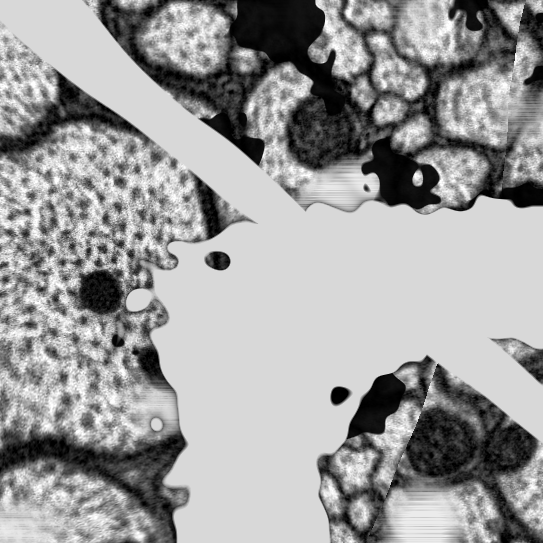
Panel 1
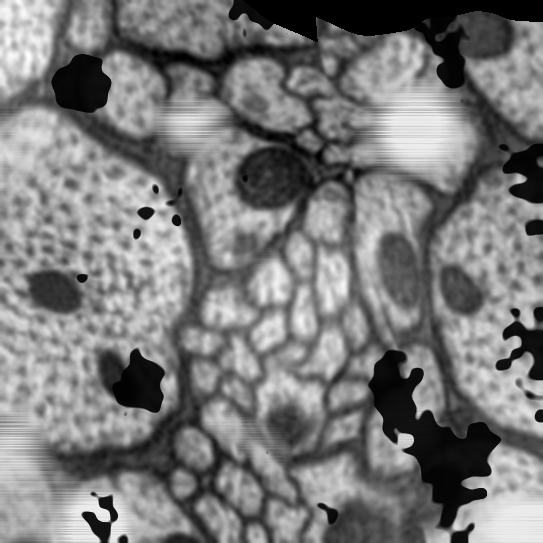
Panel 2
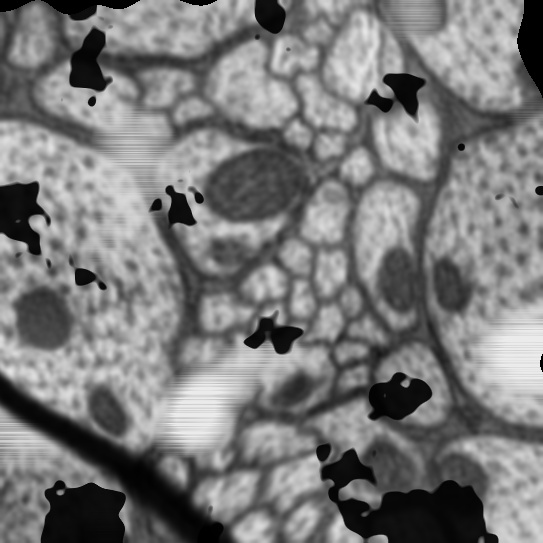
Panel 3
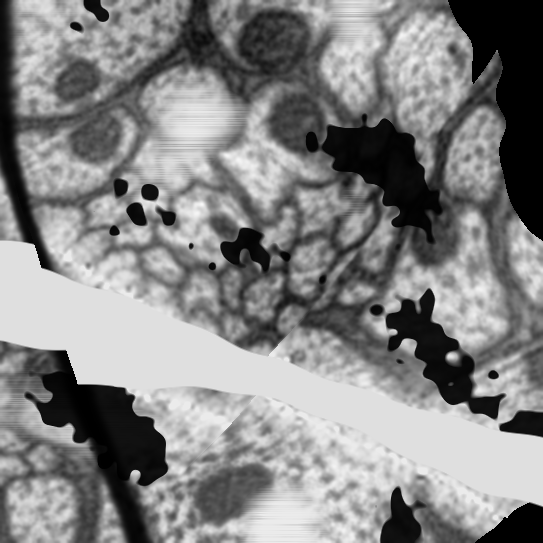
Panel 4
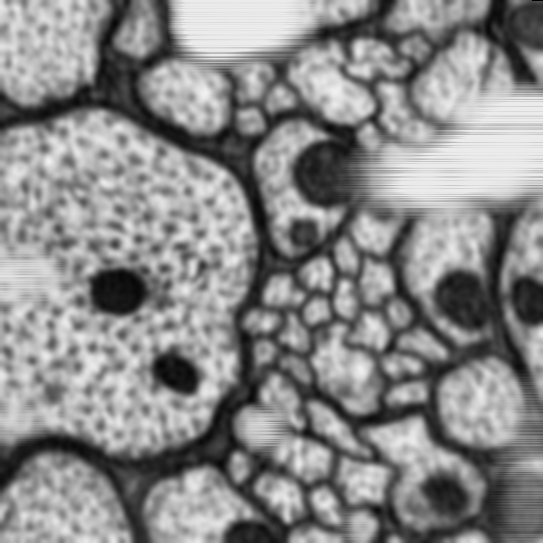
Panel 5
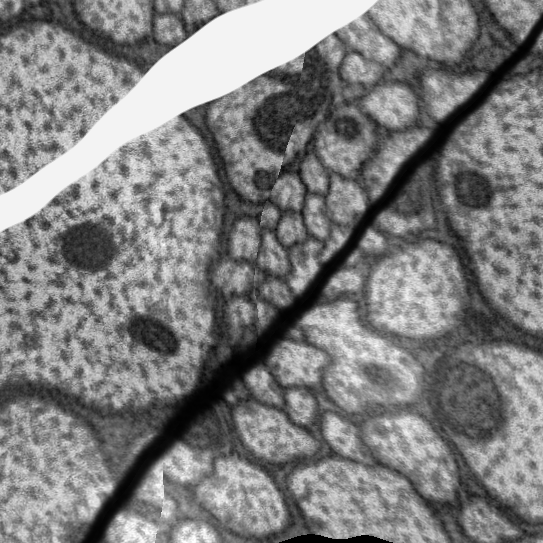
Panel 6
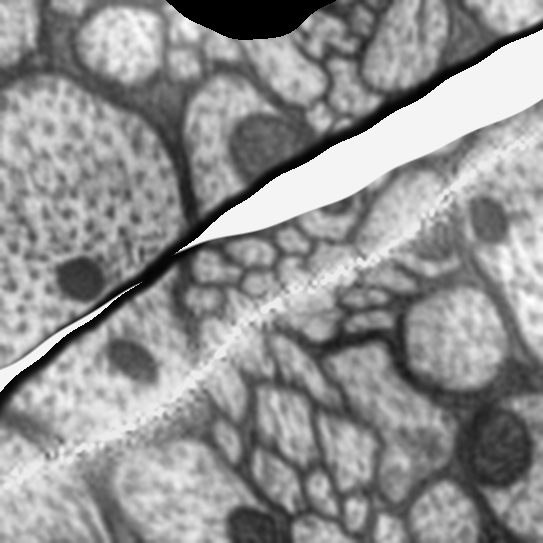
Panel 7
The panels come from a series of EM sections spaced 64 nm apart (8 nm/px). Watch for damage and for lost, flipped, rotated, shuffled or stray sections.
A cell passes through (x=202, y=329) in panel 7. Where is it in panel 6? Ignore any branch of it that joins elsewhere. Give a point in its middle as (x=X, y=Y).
(x=241, y=313)

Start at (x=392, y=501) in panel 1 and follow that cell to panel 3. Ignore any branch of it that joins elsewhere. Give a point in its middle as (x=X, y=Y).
(x=351, y=538)

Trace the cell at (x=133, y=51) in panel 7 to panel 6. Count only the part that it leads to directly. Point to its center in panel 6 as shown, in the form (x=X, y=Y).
(x=116, y=4)

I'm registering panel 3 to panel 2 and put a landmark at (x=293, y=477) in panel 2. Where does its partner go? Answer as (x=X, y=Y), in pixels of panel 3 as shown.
(x=310, y=425)

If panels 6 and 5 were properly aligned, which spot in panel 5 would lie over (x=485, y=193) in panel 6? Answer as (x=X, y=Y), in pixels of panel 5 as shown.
(x=539, y=307)

